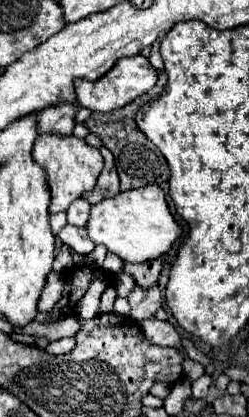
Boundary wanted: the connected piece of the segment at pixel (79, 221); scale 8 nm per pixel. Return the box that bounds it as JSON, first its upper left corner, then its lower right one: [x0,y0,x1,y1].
[67,199,91,227]

